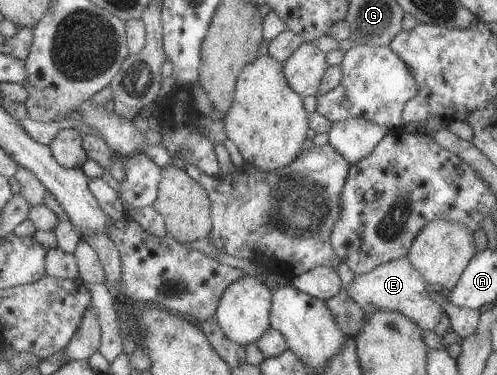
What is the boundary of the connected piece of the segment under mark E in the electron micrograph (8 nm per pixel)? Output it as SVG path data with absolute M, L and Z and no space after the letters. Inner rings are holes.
M406 257L384 263L368 274L356 275L346 290L368 315L377 308L398 311L413 320L422 330L431 331L444 318L442 307L428 298L429 285Z

